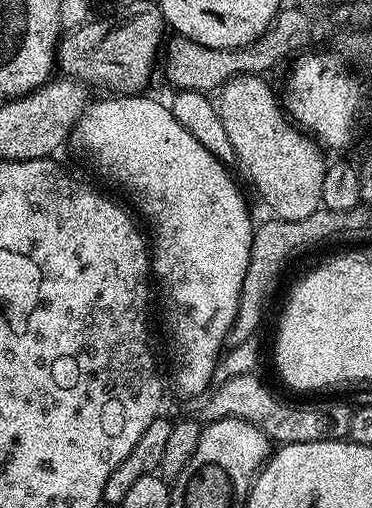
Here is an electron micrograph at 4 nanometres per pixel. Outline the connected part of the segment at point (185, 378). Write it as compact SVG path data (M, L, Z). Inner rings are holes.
M104 96L101 102L93 101L81 116L74 131L74 142L77 142L82 149L88 153L90 161L96 165L96 170L104 178L109 178L118 189L124 190L124 194L144 213L144 218L148 221L147 229L150 231L150 257L152 259L152 272L155 281L160 281L160 290L164 293L164 298L168 301L168 318L172 321L172 342L176 345L176 386L184 394L200 394L204 389L207 391L213 385L215 370L218 359L228 342L228 333L232 330L232 325L238 312L238 300L242 292L242 280L246 280L246 264L250 260L250 244L252 243L252 231L254 221L252 214L248 211L248 202L240 195L240 186L232 179L232 174L225 163L220 162L178 120L174 120L171 109L160 102L155 102L148 96Z

